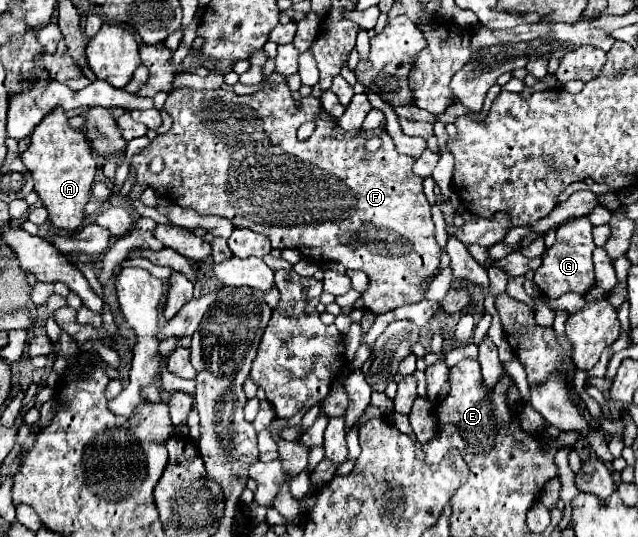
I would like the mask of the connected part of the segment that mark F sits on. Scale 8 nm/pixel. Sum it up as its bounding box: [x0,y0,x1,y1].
[132,73,440,315]

